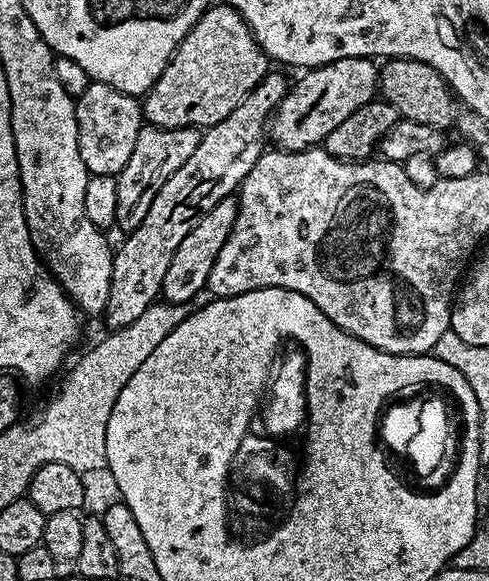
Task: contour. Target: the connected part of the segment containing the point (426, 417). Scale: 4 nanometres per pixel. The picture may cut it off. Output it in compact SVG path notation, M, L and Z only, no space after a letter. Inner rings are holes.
M443 391L436 392L437 400L411 400L411 464L407 464L407 456L399 460L399 468L403 468L403 476L411 476L411 488L415 488L418 496L431 496L435 488L448 488L451 480L459 476L459 452L465 452L465 445L459 444L462 434L451 436L451 429L457 428L454 424L447 424L451 420L448 415L447 404L443 404Z

